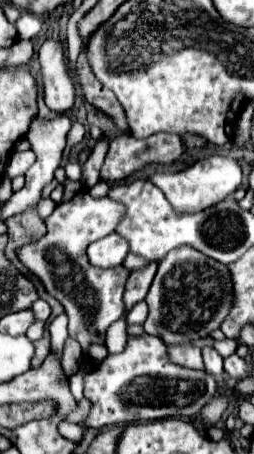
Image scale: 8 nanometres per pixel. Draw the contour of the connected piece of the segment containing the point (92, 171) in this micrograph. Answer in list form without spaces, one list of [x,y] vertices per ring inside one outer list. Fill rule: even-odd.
[[[102,136],[82,168],[82,182],[86,188],[92,188],[100,180],[100,168],[106,152],[108,152],[108,136]]]

